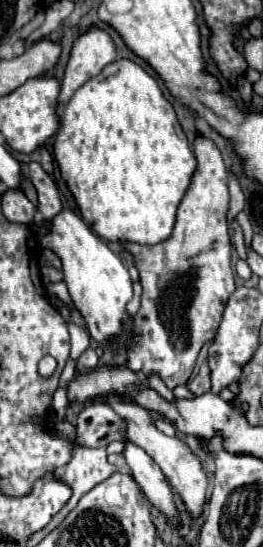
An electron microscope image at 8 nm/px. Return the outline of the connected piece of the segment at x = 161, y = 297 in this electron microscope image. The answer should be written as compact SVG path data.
M197 137L193 145L197 157L197 171L193 175L191 187L185 193L179 211L177 223L171 237L157 245L133 245L127 243L125 249L135 257L135 265L141 275L143 295L141 309L137 311L135 323L135 341L129 349L129 367L133 371L143 371L145 375L159 375L169 389L177 385L185 385L195 369L197 355L201 347L213 339L223 307L231 291L235 291L235 275L231 267L231 243L229 243L229 227L227 227L227 209L229 209L229 191L227 191L227 169L221 157L221 151L211 139Z

